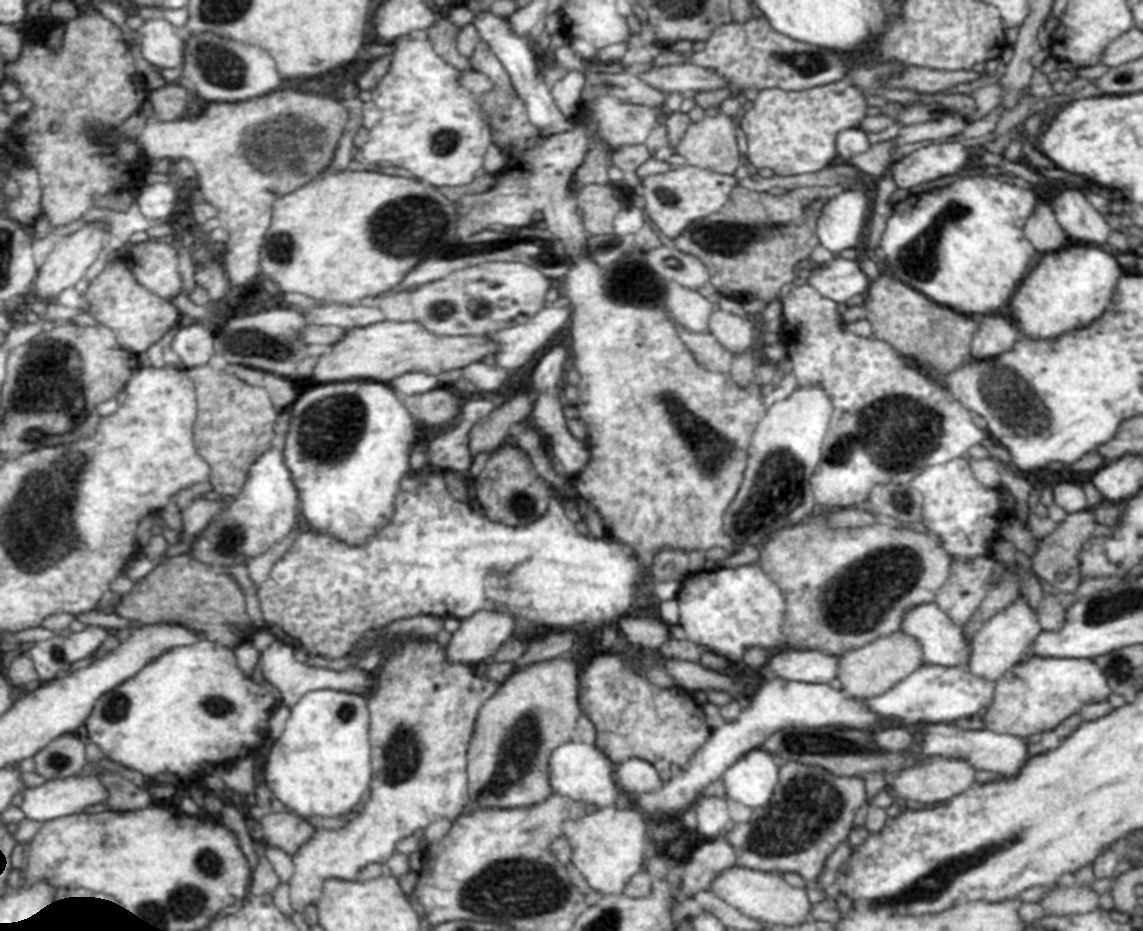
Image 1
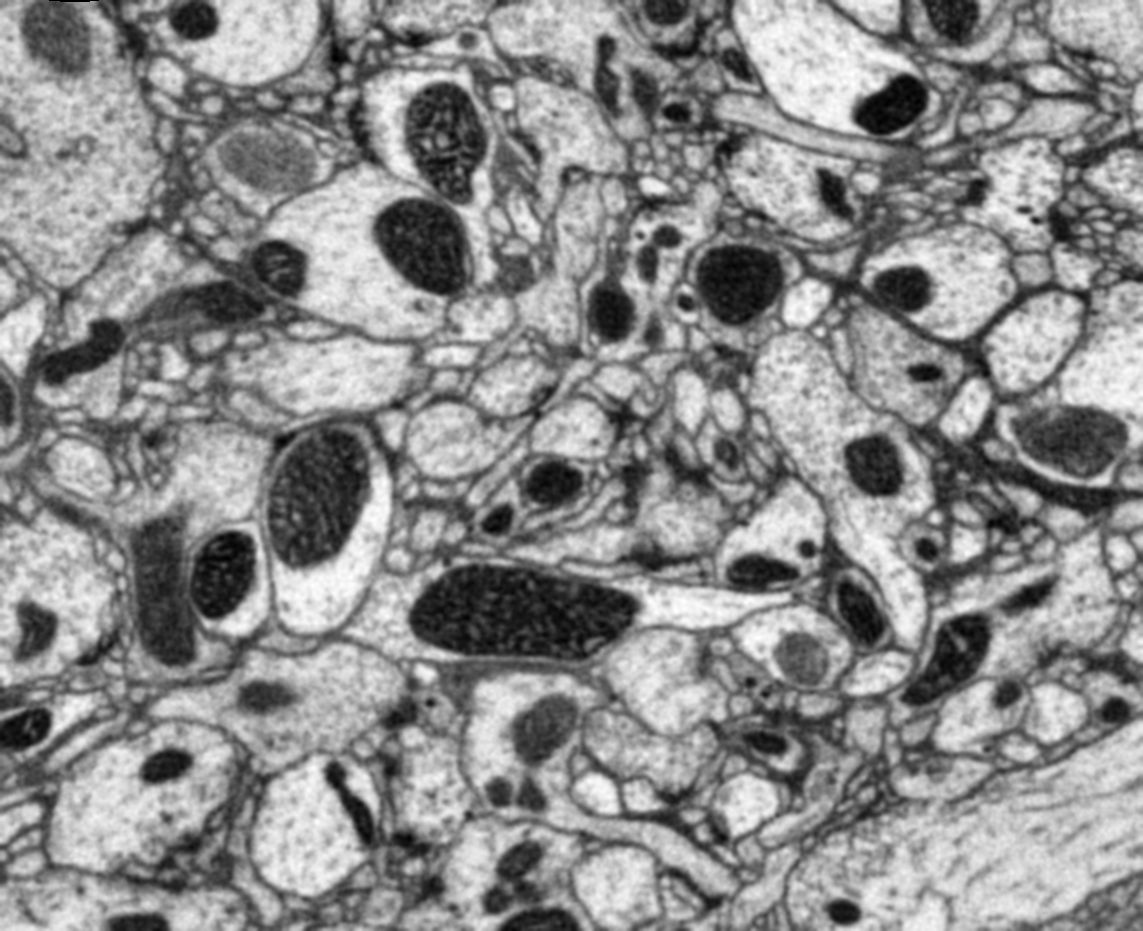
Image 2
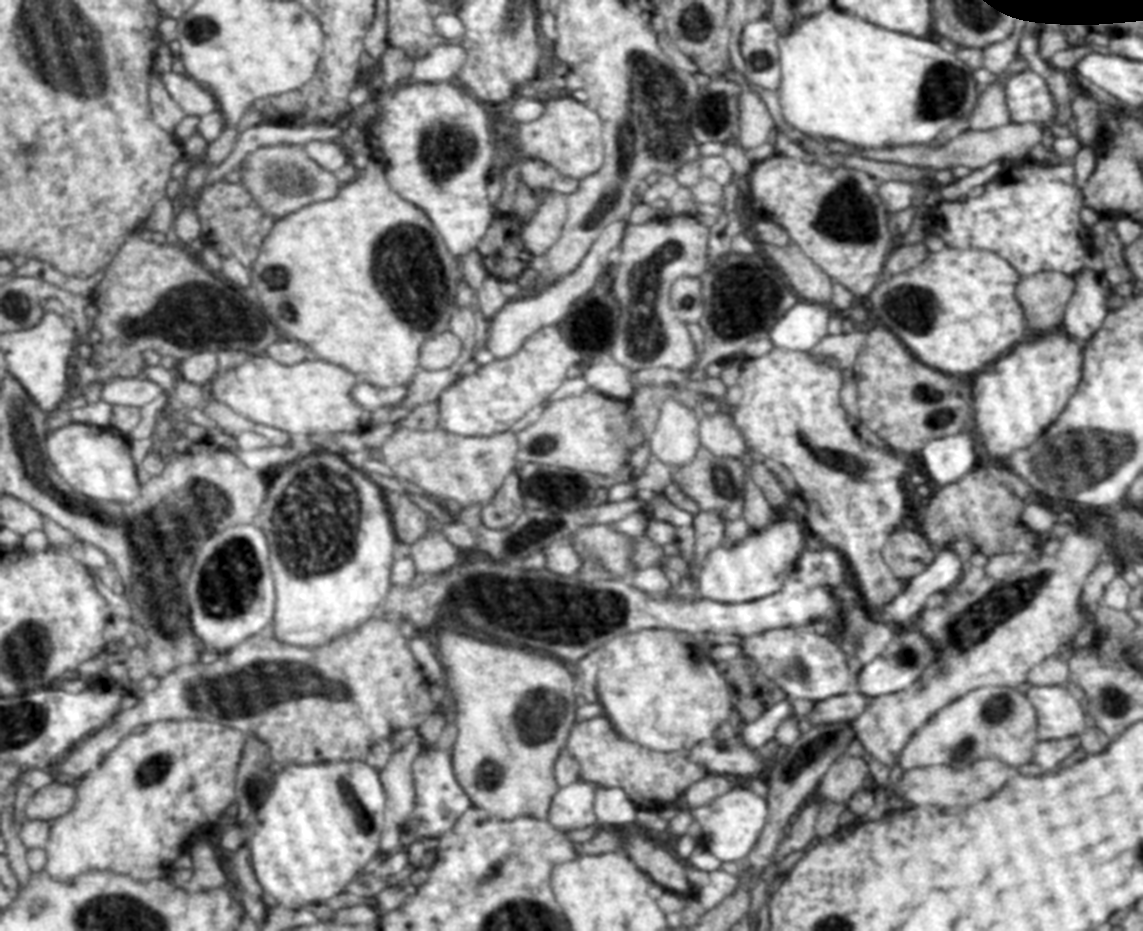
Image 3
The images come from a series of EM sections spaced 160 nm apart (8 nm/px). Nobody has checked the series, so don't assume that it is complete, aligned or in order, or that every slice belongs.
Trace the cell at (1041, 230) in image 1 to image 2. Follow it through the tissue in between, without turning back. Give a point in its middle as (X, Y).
(1032, 269)

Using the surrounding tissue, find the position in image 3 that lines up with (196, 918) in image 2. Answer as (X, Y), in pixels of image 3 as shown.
(207, 898)

